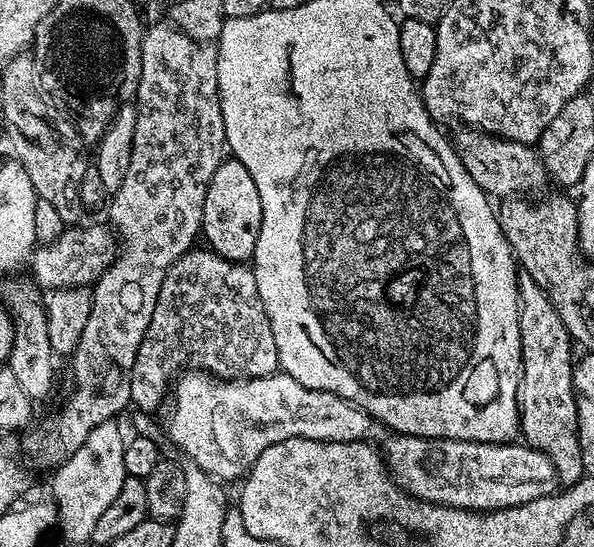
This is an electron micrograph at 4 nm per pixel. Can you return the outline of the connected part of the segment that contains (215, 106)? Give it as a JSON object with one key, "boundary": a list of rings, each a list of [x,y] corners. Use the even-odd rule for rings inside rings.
{"boundary":[[[165,22],[152,27],[149,25],[140,45],[142,72],[134,99],[138,116],[138,124],[134,124],[134,149],[130,151],[130,166],[126,168],[122,184],[111,195],[112,207],[108,210],[107,219],[118,235],[118,253],[112,265],[91,287],[90,320],[86,320],[86,328],[82,328],[82,336],[70,358],[72,391],[60,410],[56,430],[46,431],[41,442],[32,450],[38,463],[51,468],[63,465],[72,453],[81,448],[94,428],[129,409],[134,360],[146,336],[146,328],[150,328],[150,316],[154,316],[154,304],[158,304],[162,280],[169,268],[197,245],[204,225],[206,188],[210,184],[210,176],[214,176],[226,157],[216,46],[194,40],[176,29],[175,25]]]}

